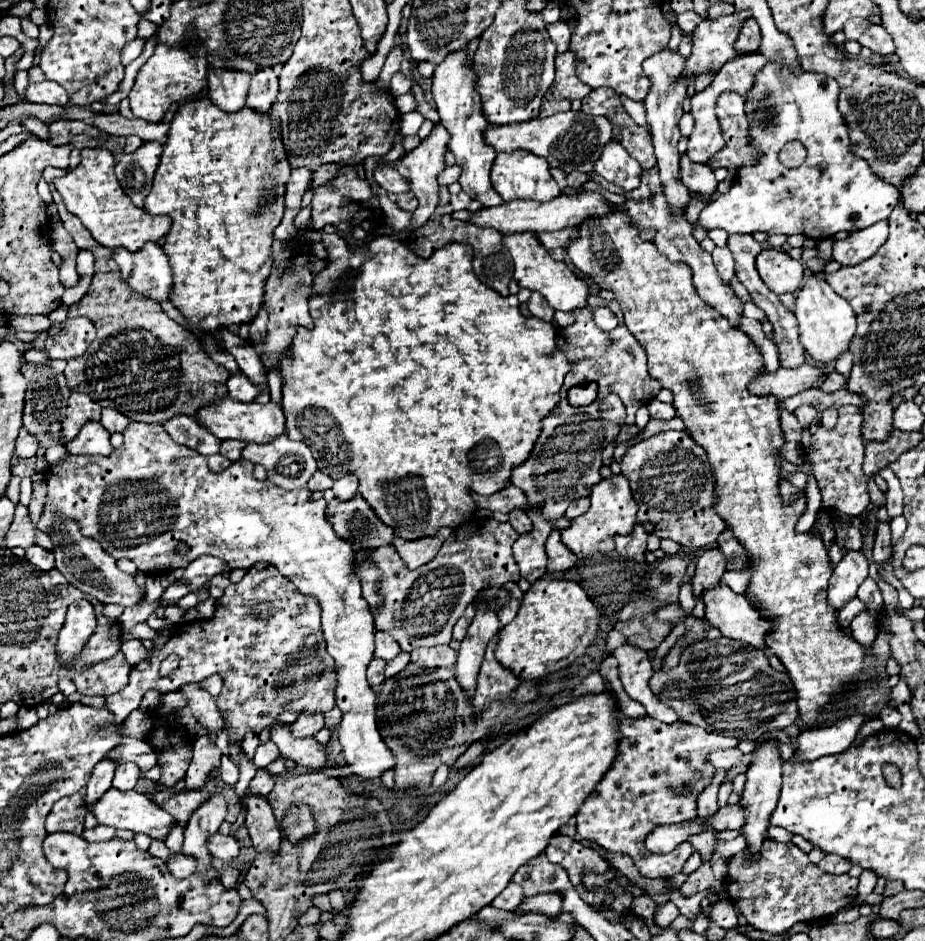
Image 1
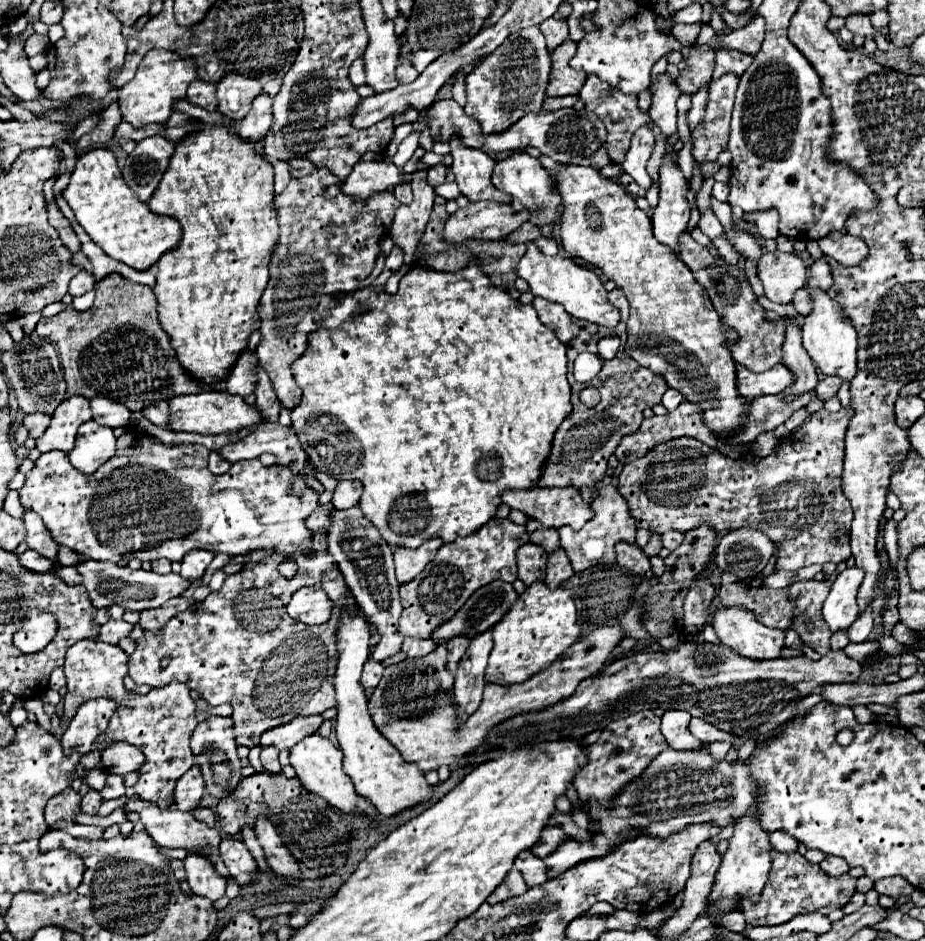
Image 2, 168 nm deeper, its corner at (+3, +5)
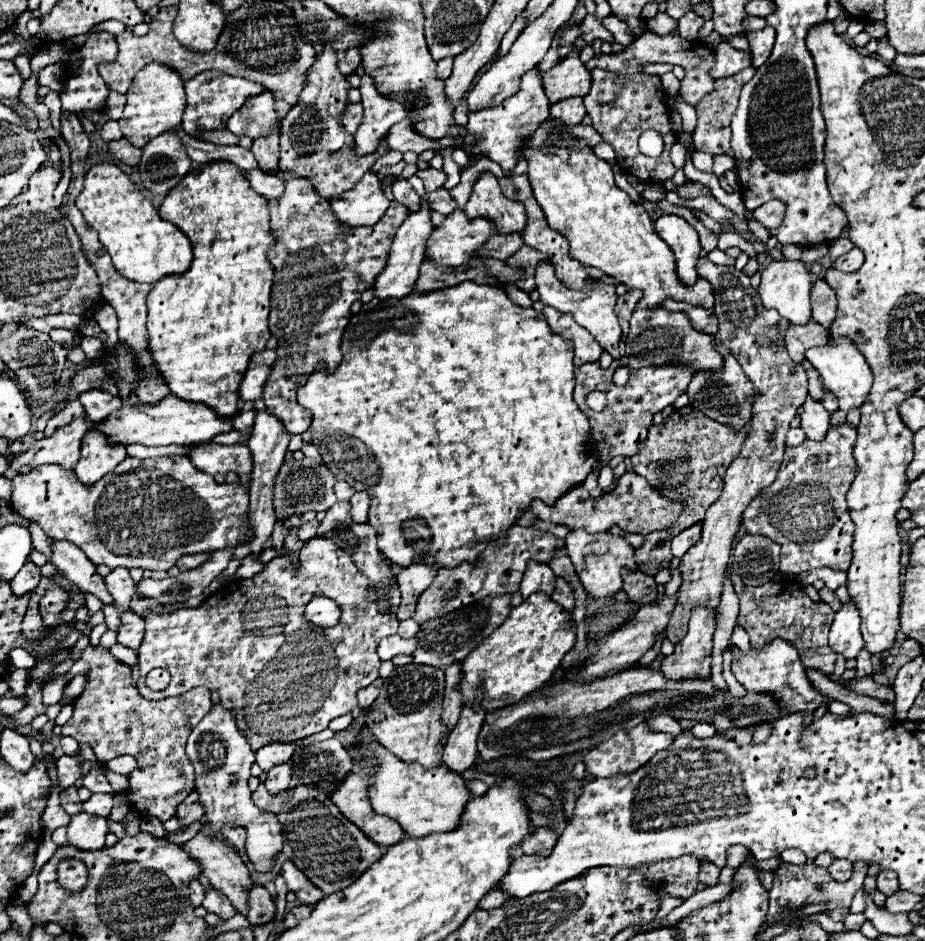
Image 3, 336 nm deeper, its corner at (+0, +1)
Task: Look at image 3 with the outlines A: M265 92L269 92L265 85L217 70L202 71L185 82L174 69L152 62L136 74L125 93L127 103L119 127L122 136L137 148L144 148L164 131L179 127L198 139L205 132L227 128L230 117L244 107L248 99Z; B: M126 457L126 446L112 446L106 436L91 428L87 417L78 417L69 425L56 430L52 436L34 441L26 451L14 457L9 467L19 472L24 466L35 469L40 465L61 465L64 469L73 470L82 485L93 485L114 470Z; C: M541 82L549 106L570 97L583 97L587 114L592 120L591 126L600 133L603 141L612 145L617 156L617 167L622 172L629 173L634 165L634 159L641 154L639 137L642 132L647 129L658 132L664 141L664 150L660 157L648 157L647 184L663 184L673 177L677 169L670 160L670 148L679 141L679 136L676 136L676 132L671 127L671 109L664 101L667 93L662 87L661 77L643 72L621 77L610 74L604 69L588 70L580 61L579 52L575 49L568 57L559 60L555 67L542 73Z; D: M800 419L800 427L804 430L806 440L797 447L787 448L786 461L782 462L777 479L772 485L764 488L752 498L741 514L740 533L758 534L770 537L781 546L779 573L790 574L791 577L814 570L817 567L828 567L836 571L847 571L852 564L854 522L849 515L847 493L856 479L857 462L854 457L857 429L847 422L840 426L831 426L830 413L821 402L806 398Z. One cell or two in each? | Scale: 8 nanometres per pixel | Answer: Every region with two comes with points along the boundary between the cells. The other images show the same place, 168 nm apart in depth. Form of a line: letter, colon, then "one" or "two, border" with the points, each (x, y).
A: two, border (185, 82), (186, 100), (179, 126)
B: two, border (91, 428), (80, 441), (80, 455), (73, 469)
C: two, border (591, 70), (590, 87), (584, 97)
D: two, border (831, 426), (821, 440), (806, 439)

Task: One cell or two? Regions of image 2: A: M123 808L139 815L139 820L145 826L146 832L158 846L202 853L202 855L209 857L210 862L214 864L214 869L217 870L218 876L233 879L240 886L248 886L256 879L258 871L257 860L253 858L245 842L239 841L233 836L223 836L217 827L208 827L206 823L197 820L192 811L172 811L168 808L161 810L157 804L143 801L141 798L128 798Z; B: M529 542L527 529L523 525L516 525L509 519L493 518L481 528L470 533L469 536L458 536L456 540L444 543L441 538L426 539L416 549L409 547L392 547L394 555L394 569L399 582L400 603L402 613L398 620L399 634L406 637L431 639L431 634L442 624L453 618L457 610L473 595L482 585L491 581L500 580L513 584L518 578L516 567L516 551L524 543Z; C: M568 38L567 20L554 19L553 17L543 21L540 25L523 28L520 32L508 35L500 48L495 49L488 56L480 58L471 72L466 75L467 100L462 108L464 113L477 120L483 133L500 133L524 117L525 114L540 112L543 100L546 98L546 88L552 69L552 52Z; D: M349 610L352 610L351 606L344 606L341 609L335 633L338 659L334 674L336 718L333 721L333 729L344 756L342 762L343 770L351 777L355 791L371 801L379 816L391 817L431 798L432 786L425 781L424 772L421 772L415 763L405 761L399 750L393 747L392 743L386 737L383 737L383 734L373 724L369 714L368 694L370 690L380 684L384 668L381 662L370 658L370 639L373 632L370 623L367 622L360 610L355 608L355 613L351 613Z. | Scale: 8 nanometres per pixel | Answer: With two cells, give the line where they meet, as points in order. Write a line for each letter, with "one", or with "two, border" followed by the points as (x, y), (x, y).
A: two, border (223, 836), (217, 846), (217, 851), (231, 878)
B: two, border (444, 543), (420, 572), (410, 580), (400, 584)
C: two, border (538, 25), (544, 37), (546, 47), (551, 52)
D: two, border (369, 657), (362, 667), (359, 678), (360, 684), (368, 691)

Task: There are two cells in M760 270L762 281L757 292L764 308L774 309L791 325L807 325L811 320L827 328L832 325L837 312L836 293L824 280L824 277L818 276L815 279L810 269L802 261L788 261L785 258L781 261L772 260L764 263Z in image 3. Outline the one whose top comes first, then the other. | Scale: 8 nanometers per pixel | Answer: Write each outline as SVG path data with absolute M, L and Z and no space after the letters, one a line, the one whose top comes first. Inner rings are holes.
M772 260L762 265L762 281L757 288L762 306L777 311L791 325L807 325L811 321L810 292L815 276L810 269L799 260Z
M822 276L814 279L810 292L810 304L811 320L829 328L836 318L837 300L836 293Z

